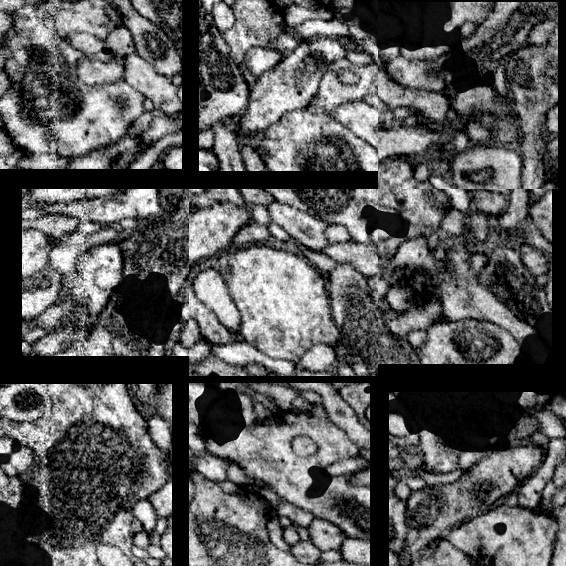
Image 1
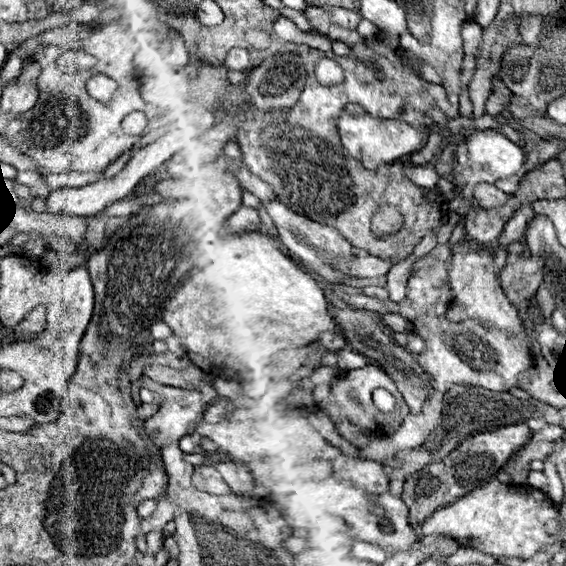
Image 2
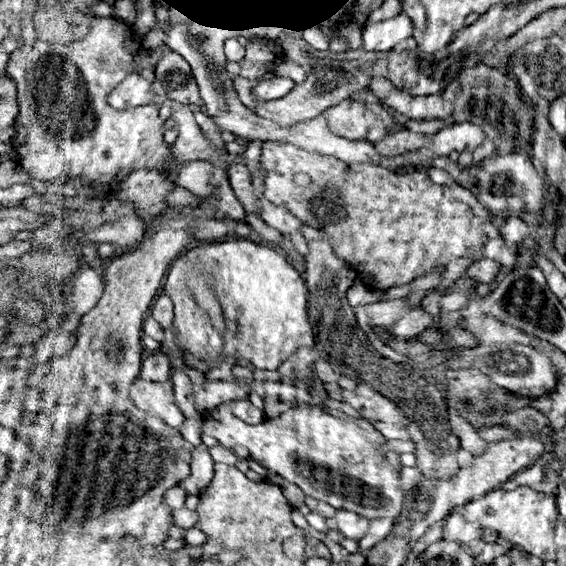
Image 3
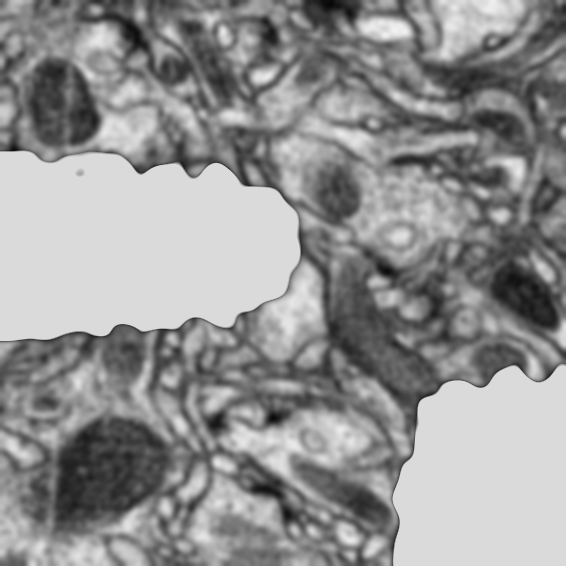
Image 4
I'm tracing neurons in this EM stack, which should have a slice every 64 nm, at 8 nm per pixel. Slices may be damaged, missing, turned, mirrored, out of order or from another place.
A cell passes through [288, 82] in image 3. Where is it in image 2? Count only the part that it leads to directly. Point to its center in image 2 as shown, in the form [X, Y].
[237, 59]

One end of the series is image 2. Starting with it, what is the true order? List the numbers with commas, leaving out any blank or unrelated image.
2, 1, 4, 3

